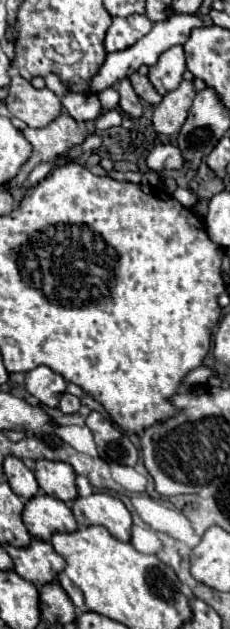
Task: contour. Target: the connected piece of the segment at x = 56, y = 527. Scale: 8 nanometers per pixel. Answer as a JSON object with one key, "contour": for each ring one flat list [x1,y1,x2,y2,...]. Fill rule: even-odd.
{"contour":[[35,495,25,501,23,523,27,531,37,539,51,539,55,531,75,531,77,521,69,505,51,495]]}

